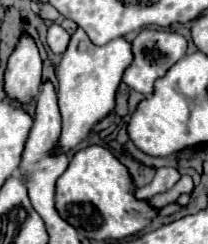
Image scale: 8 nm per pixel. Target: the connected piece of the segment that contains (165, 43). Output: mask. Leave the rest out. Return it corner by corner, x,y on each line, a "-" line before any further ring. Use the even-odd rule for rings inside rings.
143,29
135,39
133,39
133,61
131,65
125,69
123,73
123,81
143,93
149,95
153,91
153,83
163,77
167,73
167,69
171,69
171,65
175,65
187,51
187,39
175,31
169,29

